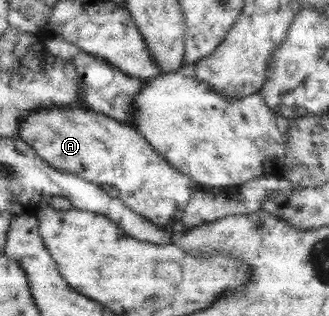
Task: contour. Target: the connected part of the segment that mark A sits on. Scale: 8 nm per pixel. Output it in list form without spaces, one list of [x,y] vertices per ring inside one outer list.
[[[39,107],[29,111],[21,121],[18,137],[35,150],[47,164],[65,173],[77,174],[79,178],[93,184],[109,184],[119,190],[119,199],[133,212],[143,216],[157,226],[169,229],[177,220],[182,220],[183,211],[195,191],[195,182],[190,176],[173,168],[167,160],[155,152],[155,148],[138,134],[130,124],[125,124],[95,112],[87,107]]]

